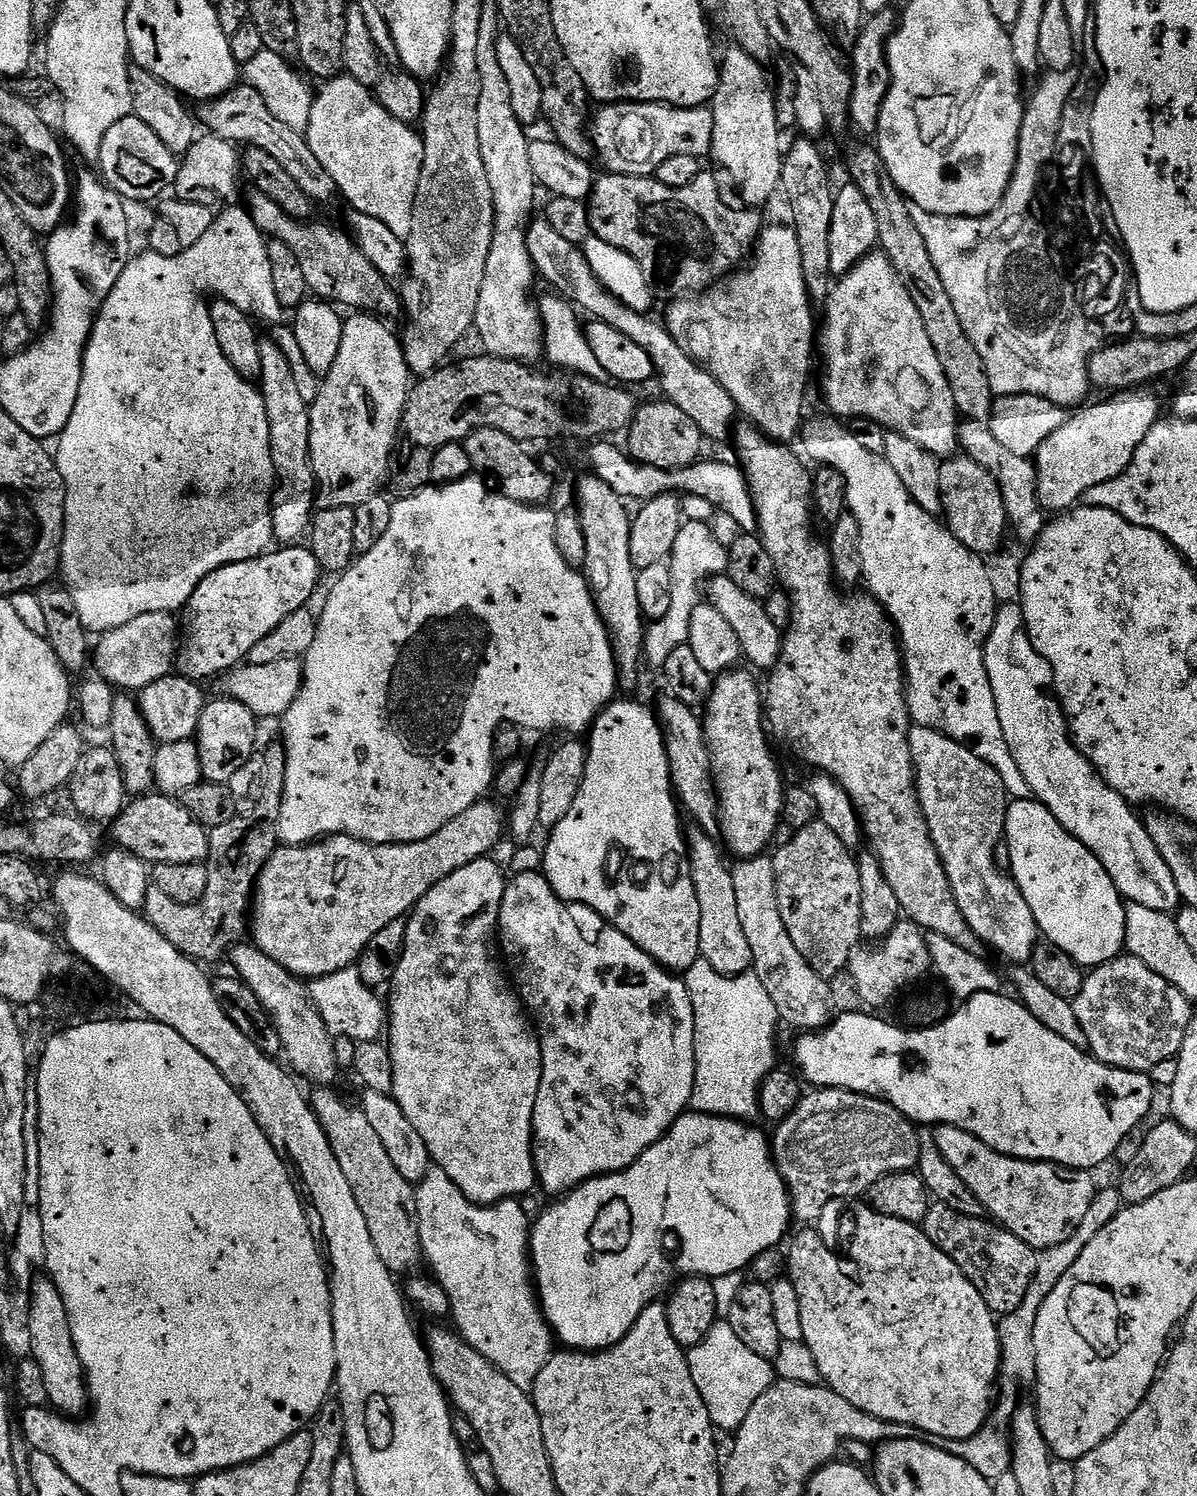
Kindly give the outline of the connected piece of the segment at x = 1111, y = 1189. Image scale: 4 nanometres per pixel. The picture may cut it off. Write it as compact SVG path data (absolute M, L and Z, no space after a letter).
M1114 1186L1101 1187L1093 1202L1077 1224L1058 1241L1051 1243L1050 1248L1039 1255L1038 1269L1035 1270L1034 1279L1030 1282L1030 1287L1020 1303L1015 1305L1010 1314L999 1319L1000 1330L1000 1378L998 1381L996 1401L992 1415L980 1431L970 1438L968 1446L969 1460L977 1468L983 1470L989 1479L997 1480L1000 1476L1011 1469L1012 1464L1012 1442L1011 1424L1012 1416L1021 1401L1020 1392L1024 1382L1035 1373L1037 1366L1037 1350L1034 1347L1034 1322L1037 1321L1038 1310L1042 1303L1050 1296L1051 1290L1058 1284L1062 1276L1070 1270L1070 1266L1077 1261L1078 1255L1090 1244L1090 1240L1095 1238L1102 1229L1107 1226L1120 1212L1123 1202L1120 1198L1119 1190Z

